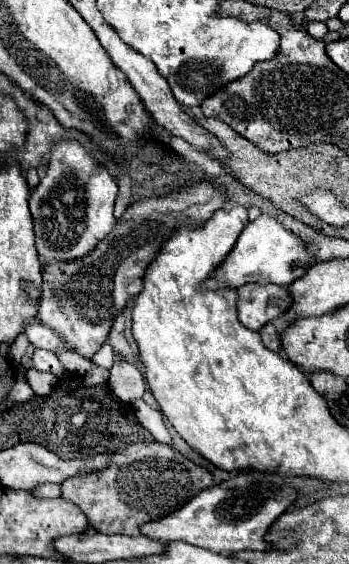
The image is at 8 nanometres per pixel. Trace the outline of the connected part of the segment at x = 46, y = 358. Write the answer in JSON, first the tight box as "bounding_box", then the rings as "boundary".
{"bounding_box":[33,350,65,374],"boundary":[[[35,350],[33,364],[39,372],[51,372],[51,374],[63,374],[65,372],[65,366],[59,362],[57,354],[49,352],[49,350]]]}

